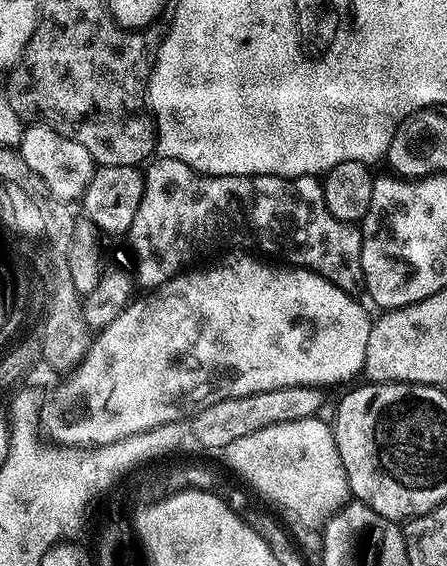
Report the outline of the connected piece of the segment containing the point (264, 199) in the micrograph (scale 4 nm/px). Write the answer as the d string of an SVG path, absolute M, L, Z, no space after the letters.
M152 157L145 166L143 199L125 238L131 241L131 254L135 257L134 281L147 286L143 288L162 286L184 269L183 262L191 262L198 254L219 250L232 242L239 246L235 248L247 252L258 251L260 255L282 260L296 268L311 270L346 294L358 295L364 289L361 272L363 236L360 227L337 220L337 216L329 212L323 195L323 183L310 174L300 178L279 178L276 174L213 176L197 172L181 160Z

